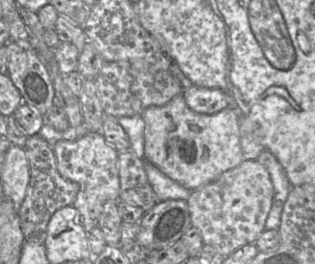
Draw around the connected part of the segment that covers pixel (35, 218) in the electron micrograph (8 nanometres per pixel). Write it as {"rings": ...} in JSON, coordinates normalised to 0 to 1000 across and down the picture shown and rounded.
{"rings":[[[124,508],[92,515],[73,561],[92,614],[95,678],[79,750],[57,795],[63,856],[79,913],[140,924],[162,818],[184,792],[232,777],[251,701],[194,667],[181,640],[168,549],[159,549]]]}

